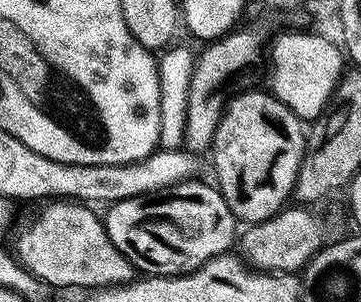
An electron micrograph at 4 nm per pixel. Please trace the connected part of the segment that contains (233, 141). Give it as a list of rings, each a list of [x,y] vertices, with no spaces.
[[[250,89],[247,93],[238,93],[225,102],[222,120],[218,123],[214,153],[214,177],[216,188],[224,195],[228,207],[235,218],[246,225],[256,225],[261,221],[272,219],[277,213],[287,208],[294,192],[294,184],[303,161],[308,156],[304,122],[297,117],[284,102],[279,101],[273,92],[261,93],[258,89]]]

